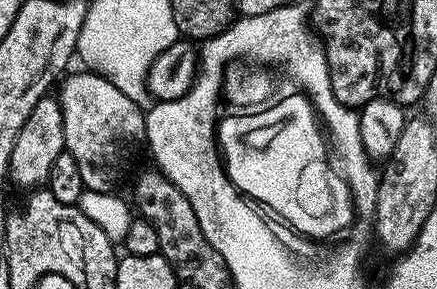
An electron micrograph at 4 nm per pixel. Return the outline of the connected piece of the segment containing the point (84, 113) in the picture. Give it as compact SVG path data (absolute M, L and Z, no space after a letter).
M79 69L63 76L59 84L58 98L64 122L64 146L67 154L78 161L82 169L82 181L85 188L107 191L112 183L112 162L120 155L127 143L145 134L145 112L127 94L123 87L110 85L95 71Z

